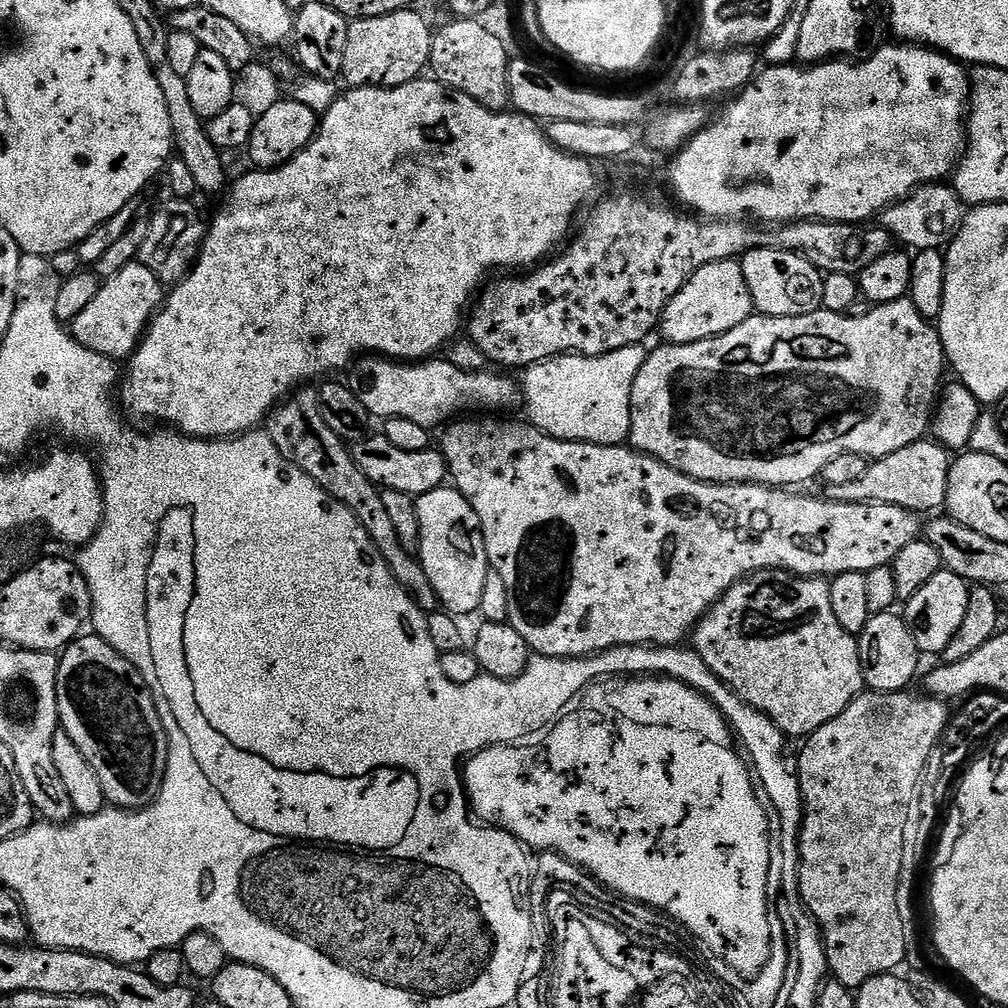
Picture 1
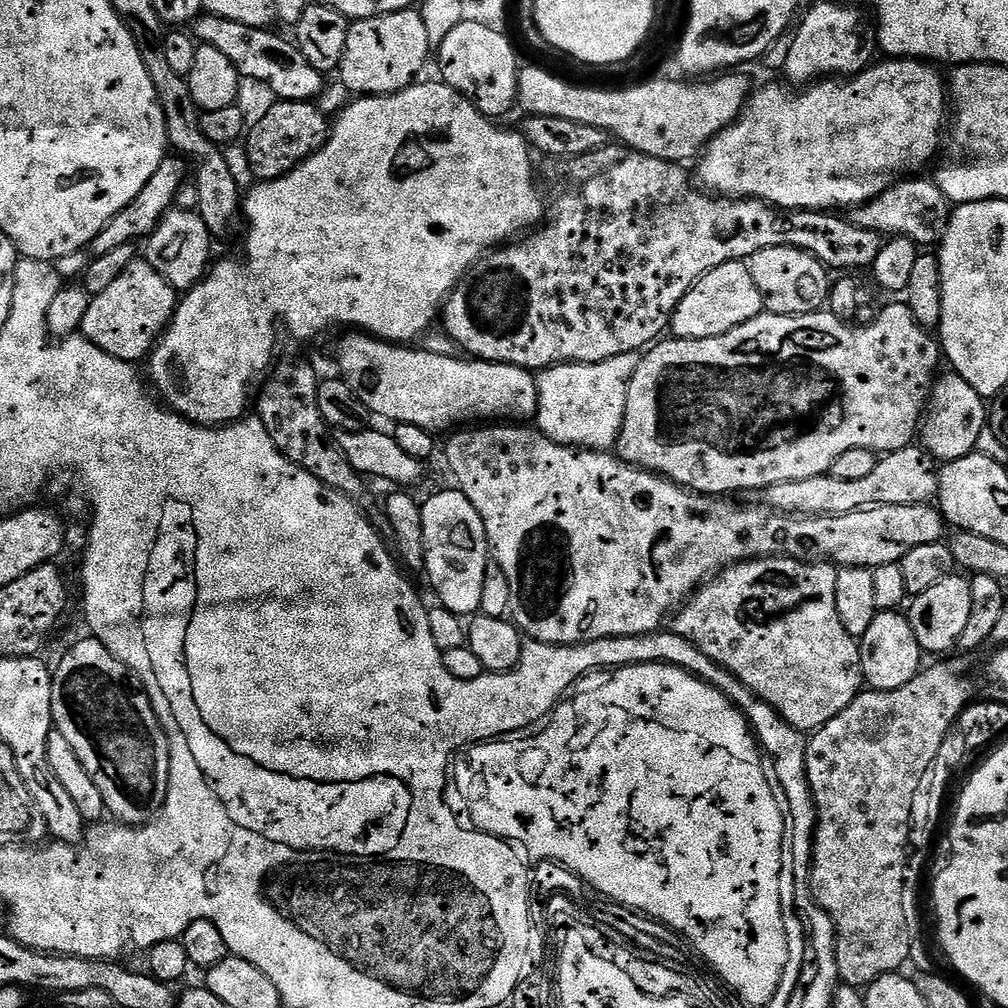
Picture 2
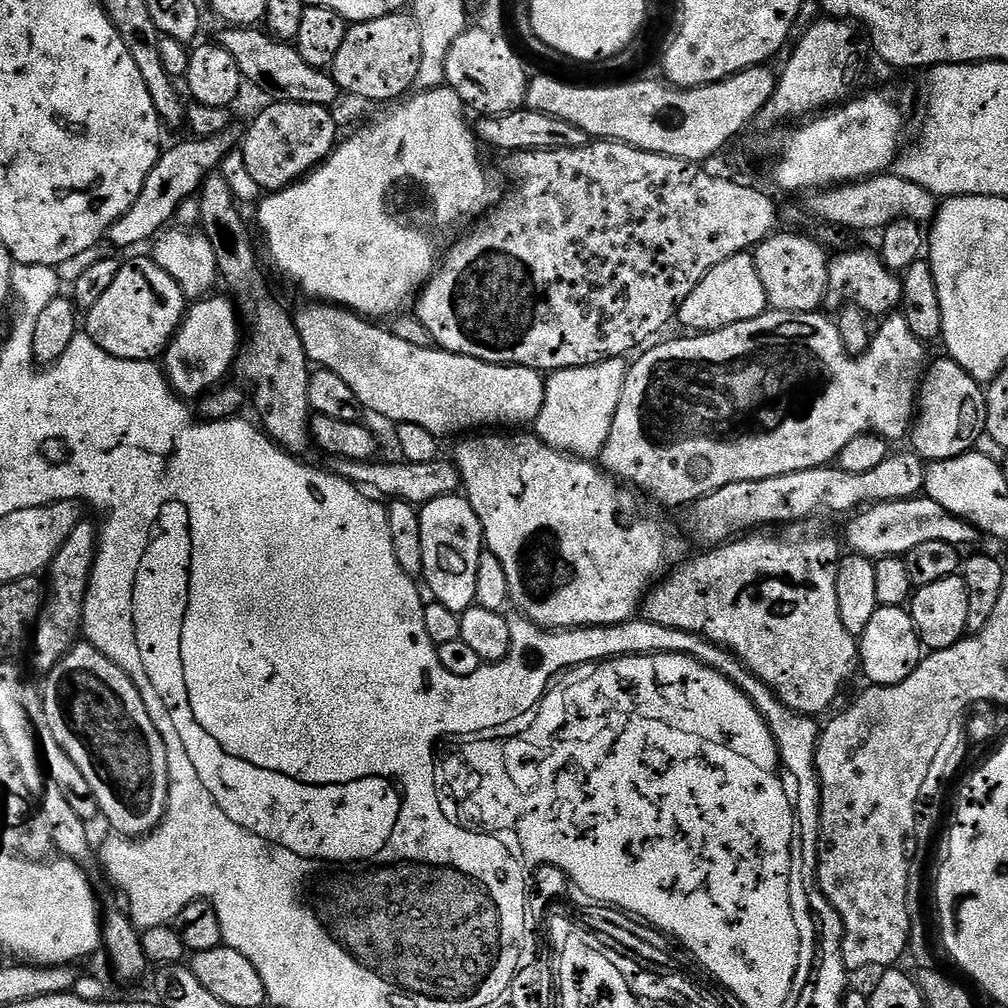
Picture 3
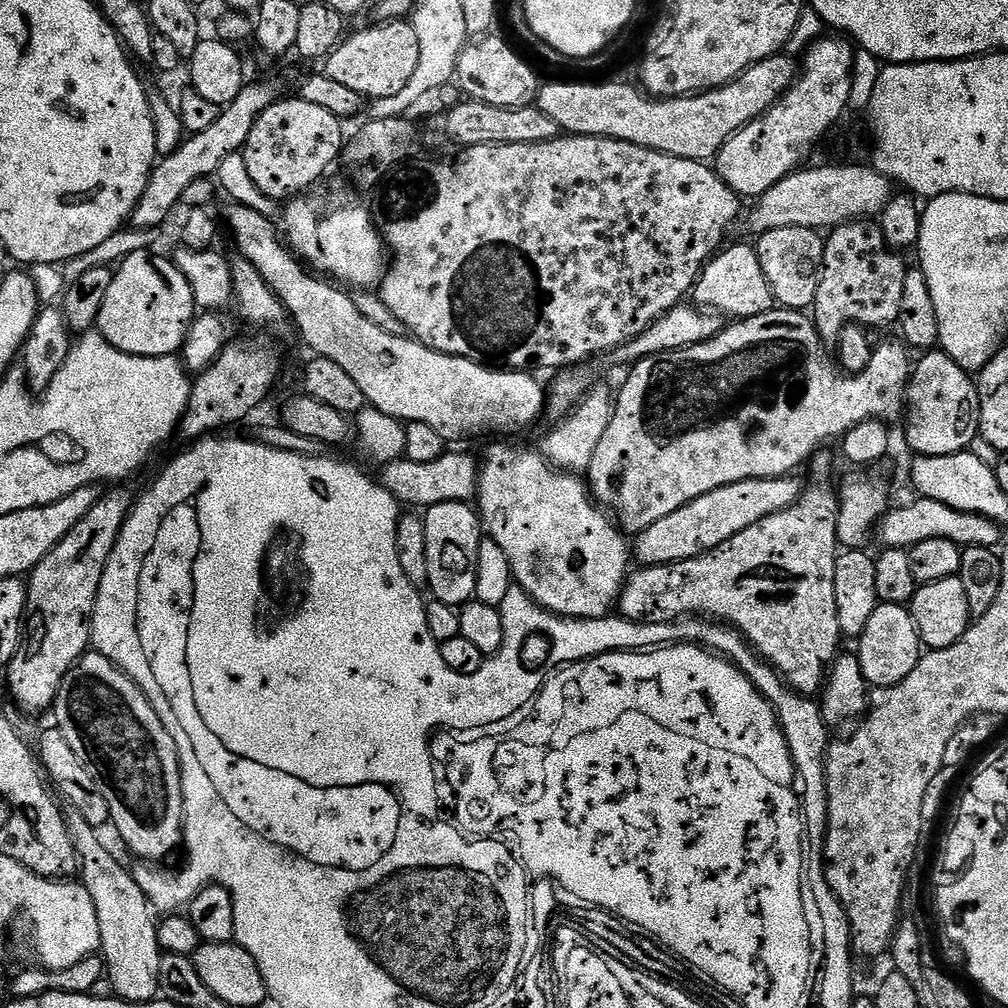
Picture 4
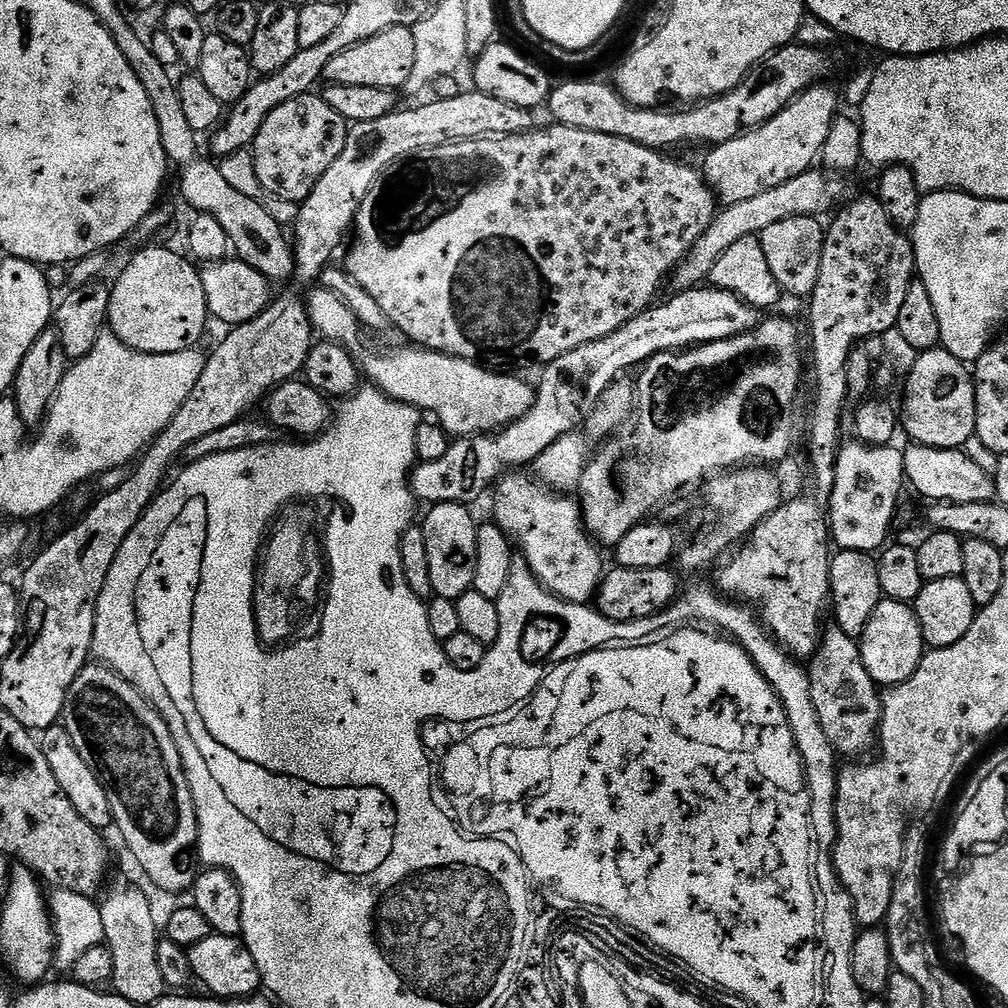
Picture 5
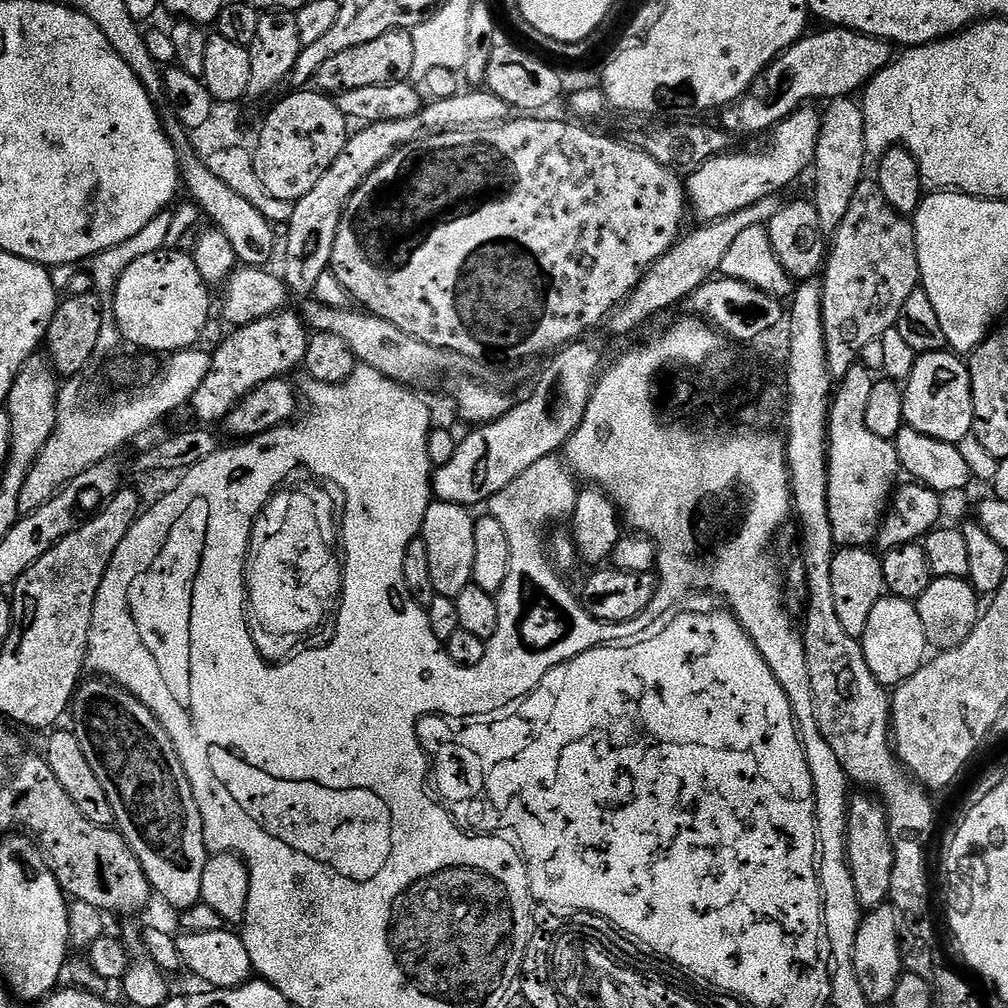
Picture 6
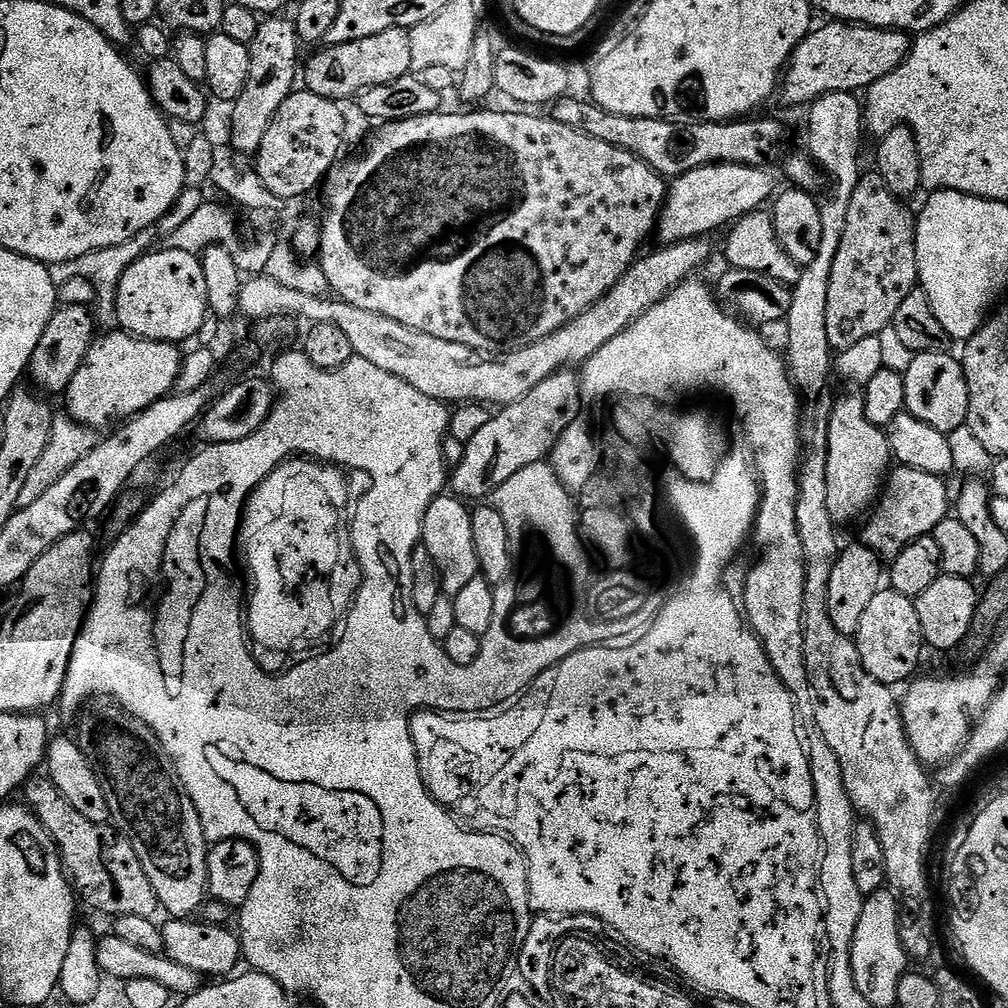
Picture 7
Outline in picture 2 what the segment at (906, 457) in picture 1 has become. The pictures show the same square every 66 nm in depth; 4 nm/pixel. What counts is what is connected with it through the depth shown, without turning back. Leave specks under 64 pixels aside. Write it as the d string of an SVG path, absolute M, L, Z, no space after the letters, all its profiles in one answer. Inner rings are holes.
M909 446L897 452L881 455L871 474L867 478L858 478L855 482L845 482L842 478L834 478L831 474L825 474L814 478L802 478L794 482L772 484L766 489L766 496L768 496L766 504L772 511L785 516L841 516L842 514L857 512L863 508L873 508L876 504L906 506L907 504L929 503L937 495L939 482L938 464L931 453L923 446Z

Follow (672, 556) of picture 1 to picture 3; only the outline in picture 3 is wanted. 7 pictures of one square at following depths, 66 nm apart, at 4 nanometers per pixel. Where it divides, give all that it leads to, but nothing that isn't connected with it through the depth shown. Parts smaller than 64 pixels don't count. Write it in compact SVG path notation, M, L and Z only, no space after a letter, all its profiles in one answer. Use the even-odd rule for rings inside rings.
M512 430L509 436L496 436L500 434L472 434L461 439L456 448L454 463L460 474L463 495L470 502L474 514L478 514L478 522L484 531L484 543L487 551L502 562L506 570L506 582L510 582L508 599L511 607L519 615L533 620L539 628L549 630L571 630L573 628L613 628L615 624L626 624L633 619L632 616L641 611L644 597L650 589L669 571L668 568L668 536L664 528L652 516L644 516L640 520L641 497L629 485L619 481L615 476L609 476L599 463L582 460L579 456L569 456L559 452L540 441L540 437L529 434L524 430ZM923 494L913 496L910 500L886 500L882 504L873 504L849 520L852 520L848 524L848 544L852 547L849 549L855 555L867 556L873 562L884 556L903 558L910 550L914 550L914 546L922 546L925 542L950 542L965 546L982 536L973 524L950 514L950 510L938 506L938 502Z

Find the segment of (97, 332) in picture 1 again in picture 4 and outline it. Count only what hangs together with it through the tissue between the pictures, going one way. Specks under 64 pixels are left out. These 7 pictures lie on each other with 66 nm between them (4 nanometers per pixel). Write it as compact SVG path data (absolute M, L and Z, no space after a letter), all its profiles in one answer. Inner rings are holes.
M155 251L135 252L120 261L112 273L110 290L106 290L106 298L102 302L102 310L98 310L95 331L106 338L110 346L118 351L135 356L176 356L181 351L192 328L192 321L198 315L194 290L190 290L190 282L186 282L186 274L178 270L175 259L155 256Z

